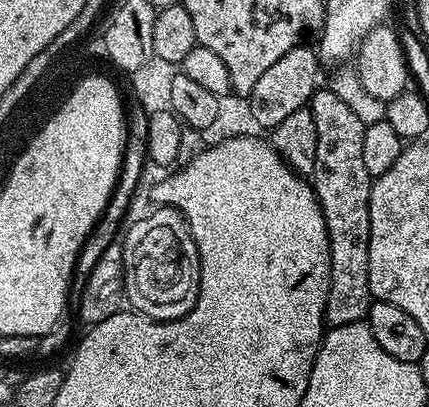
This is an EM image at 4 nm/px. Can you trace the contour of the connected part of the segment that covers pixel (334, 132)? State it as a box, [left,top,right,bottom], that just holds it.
[308,88,372,328]

